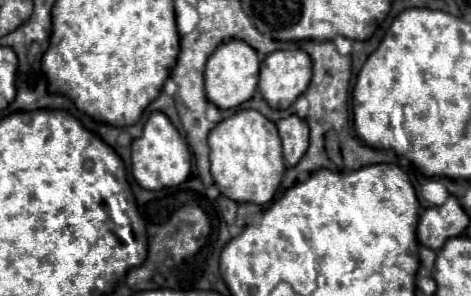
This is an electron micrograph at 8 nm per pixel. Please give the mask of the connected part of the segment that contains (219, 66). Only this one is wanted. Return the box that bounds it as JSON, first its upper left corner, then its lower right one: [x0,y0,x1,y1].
[205,40,257,108]

